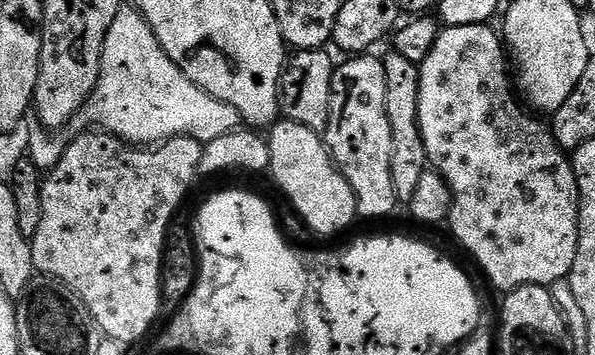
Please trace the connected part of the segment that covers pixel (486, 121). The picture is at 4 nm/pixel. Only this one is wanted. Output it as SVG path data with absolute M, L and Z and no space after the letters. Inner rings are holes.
M461 25L440 30L435 38L433 49L419 64L419 128L425 141L425 153L428 164L451 187L453 196L453 215L459 218L459 243L479 262L479 267L487 275L495 278L500 292L512 291L514 287L522 287L524 283L542 283L550 285L566 280L571 274L571 266L577 257L579 248L579 186L575 183L575 170L571 168L568 152L560 147L555 135L546 122L542 123L530 110L523 111L524 104L517 98L513 79L507 76L509 71L509 55L505 43L491 25Z

